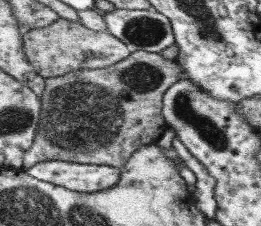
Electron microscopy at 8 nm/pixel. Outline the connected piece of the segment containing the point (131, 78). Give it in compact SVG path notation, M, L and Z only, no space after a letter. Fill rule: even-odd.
M141 50L130 52L125 59L107 67L77 69L59 77L44 78L44 88L38 96L41 103L39 127L33 143L22 155L20 169L52 160L123 168L138 147L154 144L162 135L165 129L161 116L162 95L179 79L180 65L175 60L165 59L159 52L149 53Z

